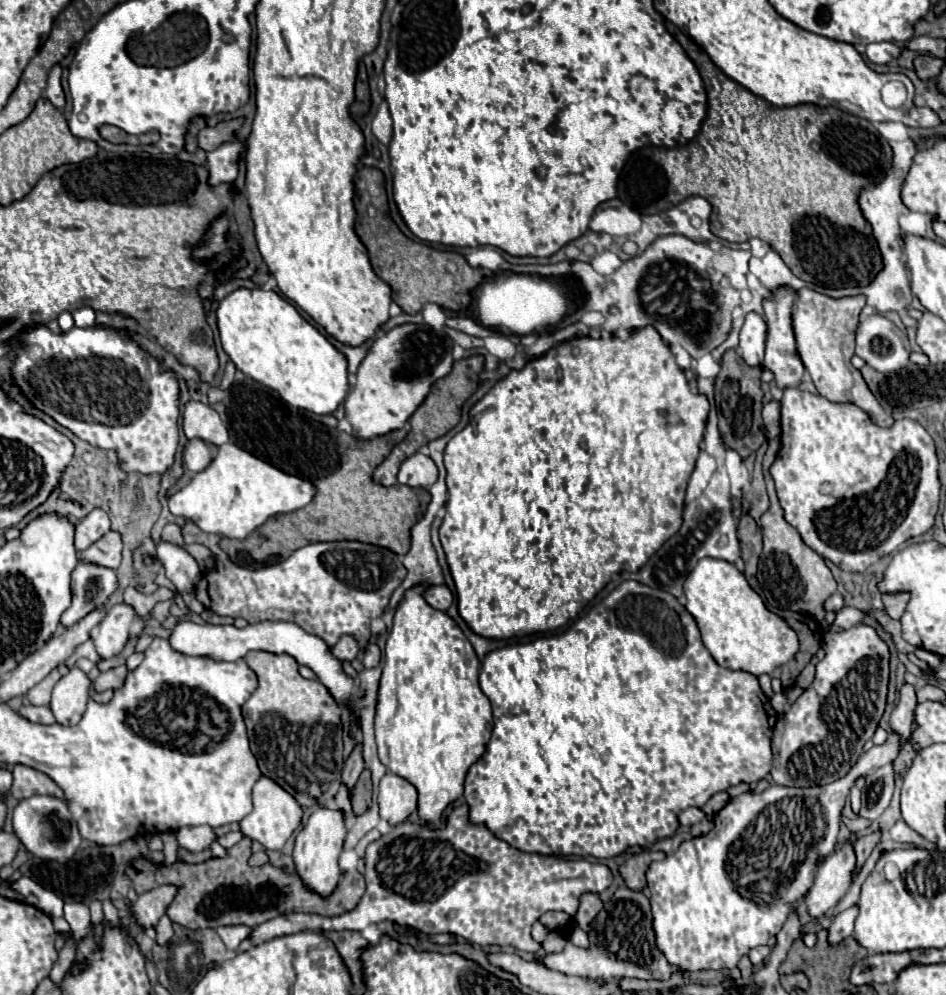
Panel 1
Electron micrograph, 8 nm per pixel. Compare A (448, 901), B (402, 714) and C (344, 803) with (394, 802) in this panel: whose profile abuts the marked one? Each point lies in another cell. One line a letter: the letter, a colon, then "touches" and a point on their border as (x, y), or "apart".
A: touches (397, 823)
B: touches (410, 783)
C: apart

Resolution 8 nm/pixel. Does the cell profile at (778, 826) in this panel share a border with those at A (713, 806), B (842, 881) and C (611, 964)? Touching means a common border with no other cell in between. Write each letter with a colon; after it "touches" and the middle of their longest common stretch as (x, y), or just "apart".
A: touches (720, 809)
B: touches (810, 886)
C: touches (654, 938)

